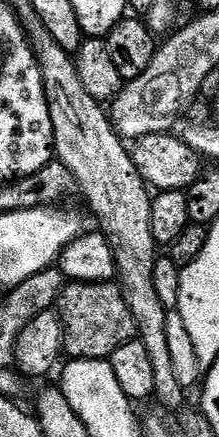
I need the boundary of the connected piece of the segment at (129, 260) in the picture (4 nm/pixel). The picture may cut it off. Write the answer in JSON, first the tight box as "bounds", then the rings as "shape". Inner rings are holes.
{"bounds":[34,34,186,408],"shape":[[[44,34],[41,37],[40,41],[35,41],[34,51],[44,74],[55,159],[68,167],[73,181],[84,191],[85,198],[100,218],[99,231],[114,250],[119,287],[134,314],[138,339],[146,346],[154,366],[155,403],[164,408],[180,408],[186,389],[174,375],[170,346],[166,343],[168,312],[162,302],[158,302],[158,293],[154,291],[158,245],[154,230],[150,230],[153,193],[136,173],[129,149],[116,131],[105,105],[86,94],[86,88],[78,78],[75,59],[62,50],[52,36]]]}

